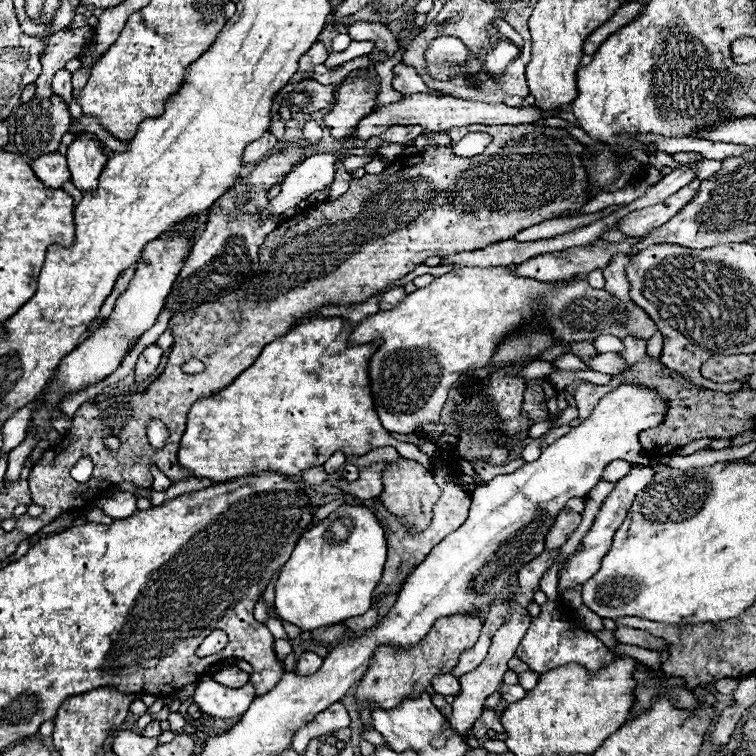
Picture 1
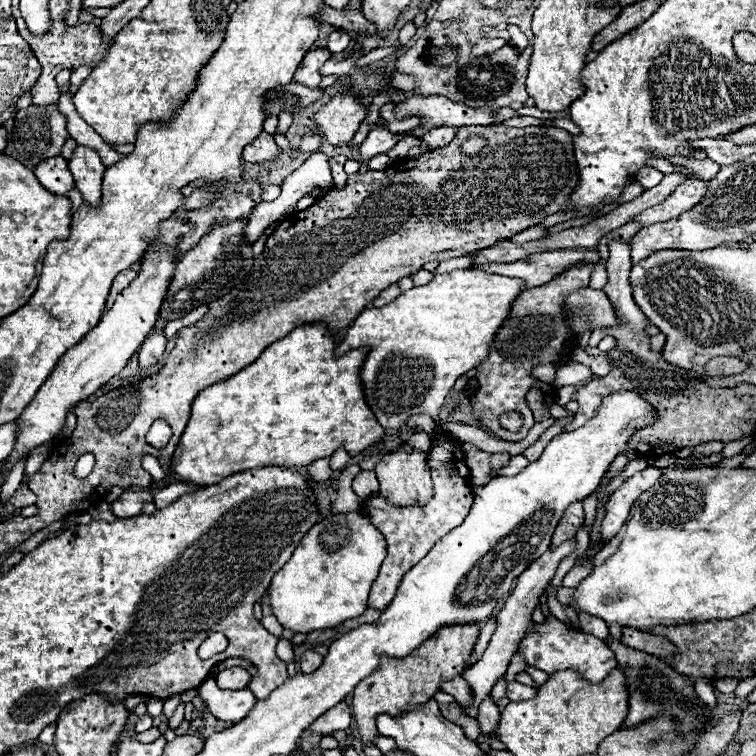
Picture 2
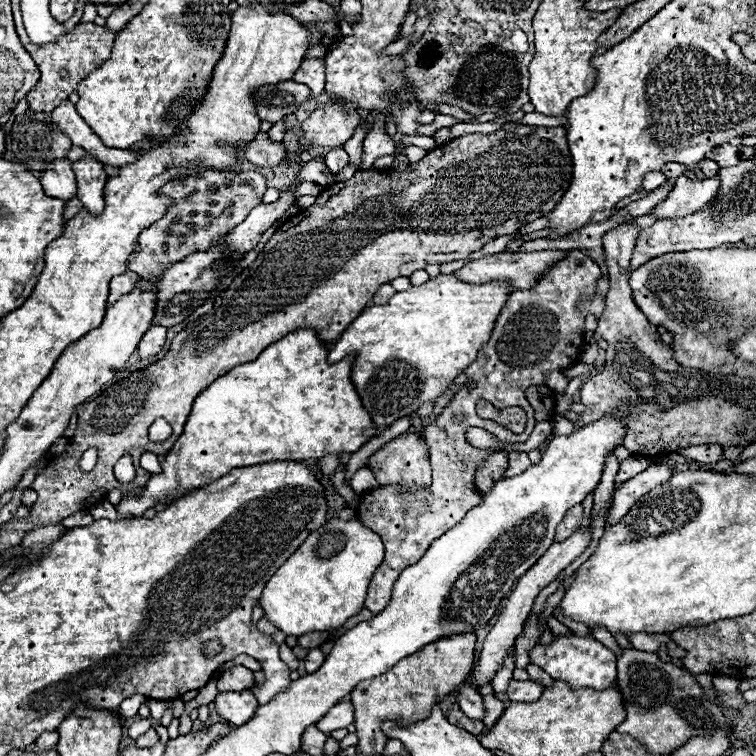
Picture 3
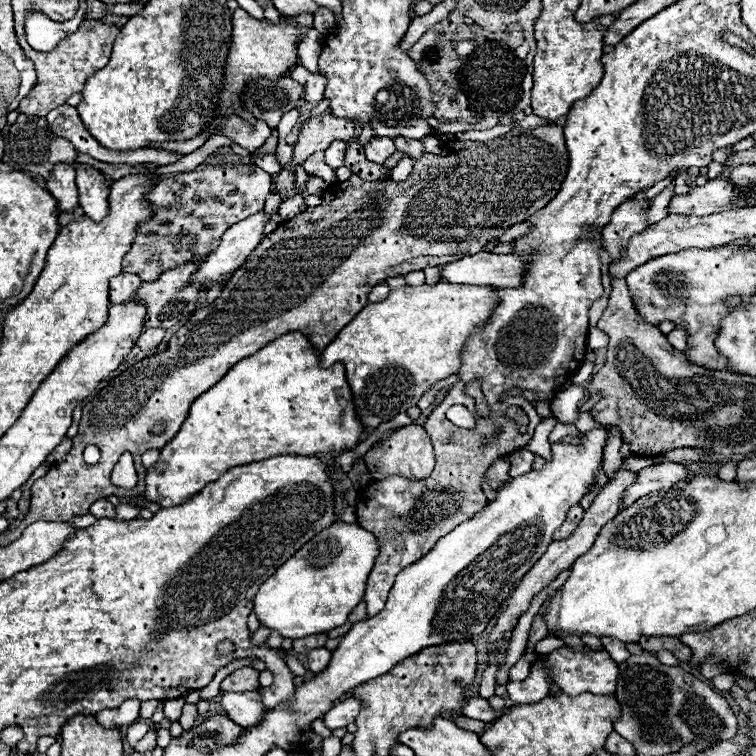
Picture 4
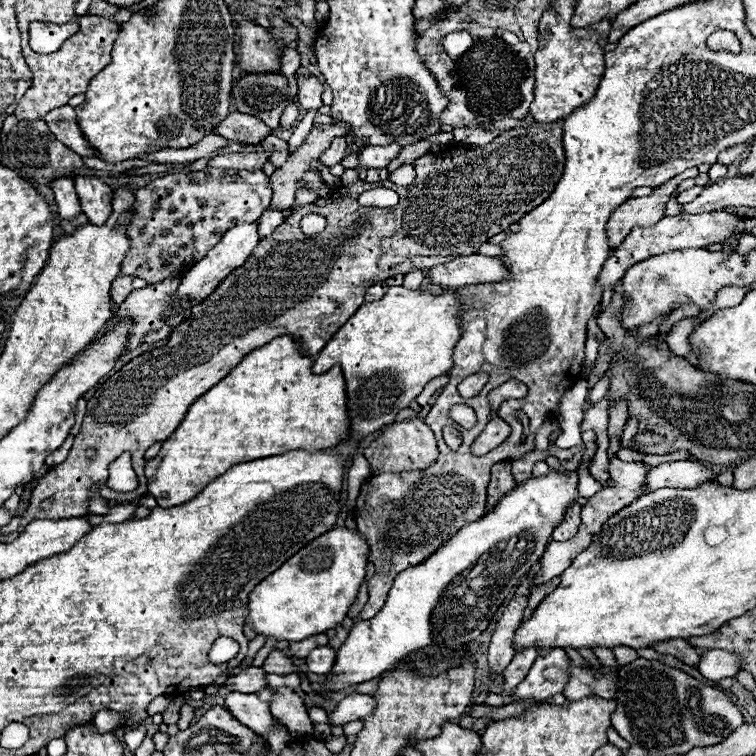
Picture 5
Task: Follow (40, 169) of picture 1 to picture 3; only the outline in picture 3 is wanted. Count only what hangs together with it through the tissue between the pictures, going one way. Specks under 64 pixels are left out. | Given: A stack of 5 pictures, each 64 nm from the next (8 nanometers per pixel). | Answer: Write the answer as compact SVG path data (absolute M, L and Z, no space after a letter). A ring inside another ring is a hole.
M62 158L62 160L52 160L46 170L40 172L40 182L44 186L44 192L54 198L70 200L76 194L76 178L72 172L72 162Z

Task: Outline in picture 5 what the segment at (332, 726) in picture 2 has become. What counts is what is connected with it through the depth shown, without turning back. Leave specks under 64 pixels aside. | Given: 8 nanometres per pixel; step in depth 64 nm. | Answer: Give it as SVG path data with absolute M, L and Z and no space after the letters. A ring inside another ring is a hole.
M350 694L338 702L338 706L328 714L330 726L344 726L348 722L368 716L374 708L374 698L368 694Z

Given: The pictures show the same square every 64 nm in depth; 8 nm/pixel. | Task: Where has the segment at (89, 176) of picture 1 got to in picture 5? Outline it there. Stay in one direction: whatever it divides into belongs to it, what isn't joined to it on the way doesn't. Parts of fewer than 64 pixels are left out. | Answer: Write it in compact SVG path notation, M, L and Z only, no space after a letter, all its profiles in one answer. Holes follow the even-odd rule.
M76 174L76 192L80 196L82 212L92 224L104 224L112 214L112 188L96 176Z

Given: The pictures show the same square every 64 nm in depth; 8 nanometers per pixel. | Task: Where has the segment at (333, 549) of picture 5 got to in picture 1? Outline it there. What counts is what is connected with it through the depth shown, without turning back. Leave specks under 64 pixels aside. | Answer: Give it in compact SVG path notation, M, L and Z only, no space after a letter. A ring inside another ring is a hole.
M350 504L338 506L326 520L316 524L298 540L290 560L284 564L276 584L276 598L274 598L278 618L302 630L314 630L322 626L334 626L352 616L362 616L372 606L372 594L374 588L380 584L386 556L388 556L386 534L376 514L366 506L350 506Z

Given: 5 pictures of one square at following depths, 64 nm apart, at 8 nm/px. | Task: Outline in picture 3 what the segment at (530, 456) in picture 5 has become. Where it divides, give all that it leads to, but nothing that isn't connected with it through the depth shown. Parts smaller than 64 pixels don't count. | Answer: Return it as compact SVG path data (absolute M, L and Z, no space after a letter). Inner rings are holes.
M512 452L512 454L510 454L510 466L508 466L508 470L504 472L504 476L512 478L512 476L524 472L528 466L530 466L530 458L528 458L526 452Z

